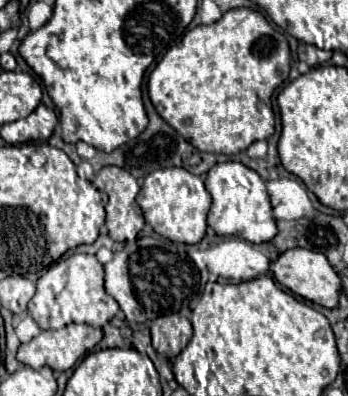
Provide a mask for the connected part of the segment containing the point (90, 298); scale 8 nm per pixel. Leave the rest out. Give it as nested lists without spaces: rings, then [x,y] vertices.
[[[73,253],[55,261],[37,281],[37,293],[29,301],[29,313],[41,329],[61,329],[67,323],[103,327],[117,311],[117,301],[103,287],[103,265],[95,255],[83,253]]]

